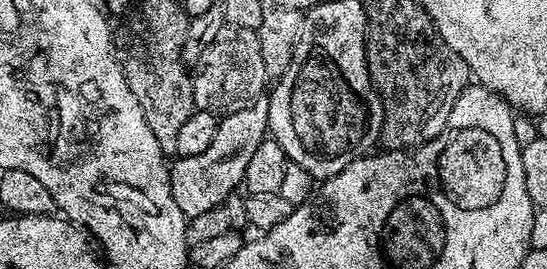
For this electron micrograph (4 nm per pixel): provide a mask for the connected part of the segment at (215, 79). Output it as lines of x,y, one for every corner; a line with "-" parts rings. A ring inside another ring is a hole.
223,24
214,40
204,48
196,68
192,83
195,108
217,117
252,106
263,96
262,91
268,85
269,78
255,31
228,24

